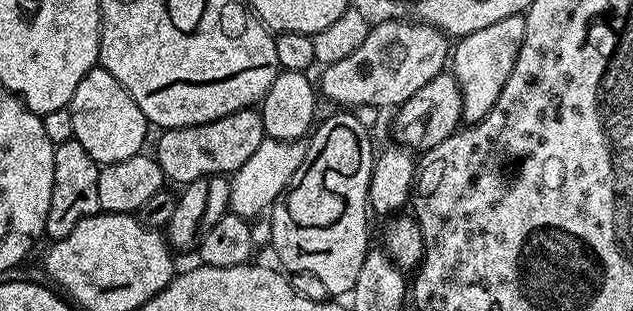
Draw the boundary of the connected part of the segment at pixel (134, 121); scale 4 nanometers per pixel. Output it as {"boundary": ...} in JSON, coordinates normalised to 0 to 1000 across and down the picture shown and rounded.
{"boundary":[[[155,209],[144,219],[125,260],[125,286],[112,312],[107,338],[112,389],[118,389],[115,444],[144,492],[144,505],[156,531],[201,518],[201,505],[224,495],[229,431],[239,421],[239,399],[229,367],[213,338],[207,299],[175,248],[164,215]]]}

